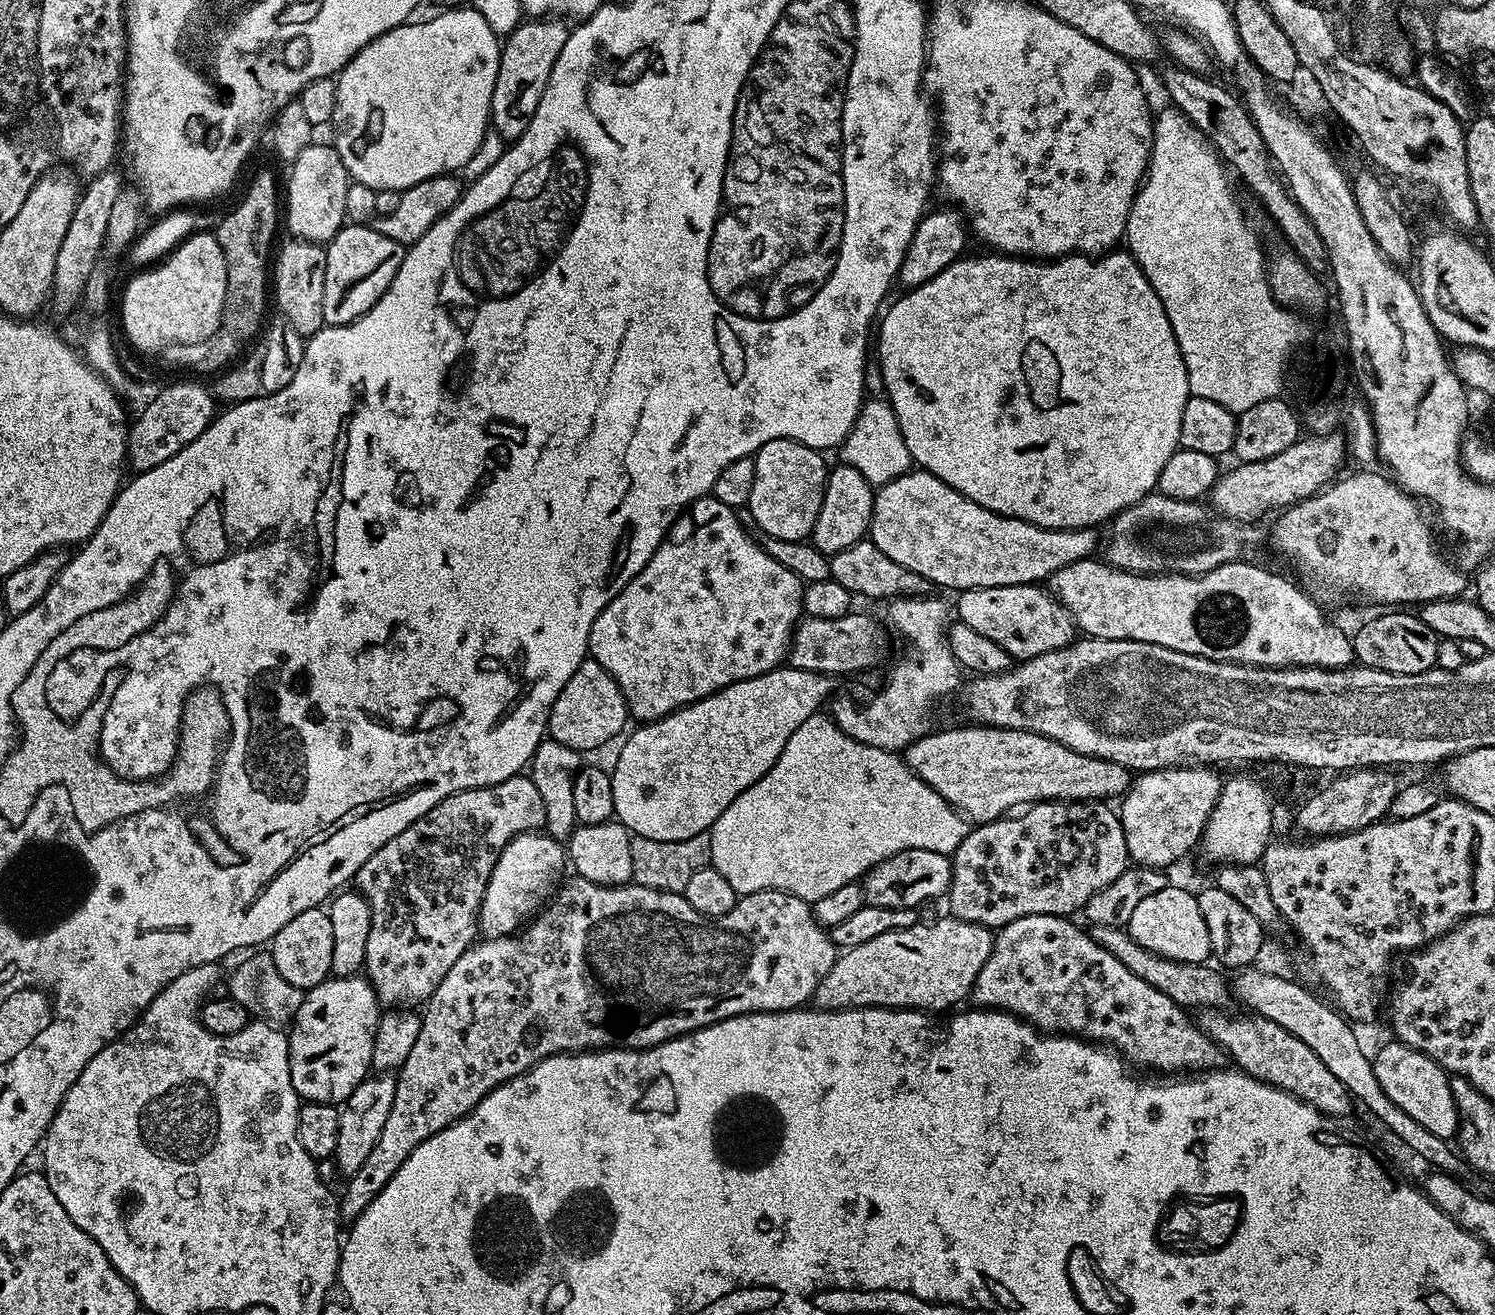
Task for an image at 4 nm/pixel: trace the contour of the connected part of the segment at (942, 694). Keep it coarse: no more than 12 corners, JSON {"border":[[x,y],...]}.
{"border":[[897,596],[883,619],[908,645],[865,704],[839,695],[832,723],[899,753],[933,731],[961,687],[950,604]]}

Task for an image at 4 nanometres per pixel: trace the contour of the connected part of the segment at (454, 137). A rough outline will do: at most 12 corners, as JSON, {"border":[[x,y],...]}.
{"border":[[475,6],[374,38],[336,81],[349,177],[404,192],[490,131]]}

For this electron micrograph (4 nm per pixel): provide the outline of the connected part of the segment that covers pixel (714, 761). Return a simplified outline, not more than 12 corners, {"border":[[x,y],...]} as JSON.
{"border":[[781,666],[636,726],[632,836],[708,832],[833,695]]}

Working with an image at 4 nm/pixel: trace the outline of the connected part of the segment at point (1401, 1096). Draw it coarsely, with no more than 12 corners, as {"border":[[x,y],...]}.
{"border":[[1399,1042],[1371,1057],[1386,1097],[1451,1141],[1460,1115],[1449,1073]]}

